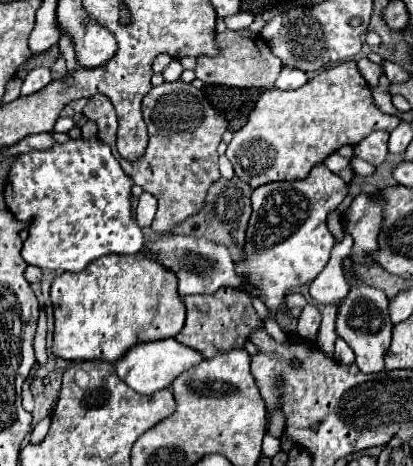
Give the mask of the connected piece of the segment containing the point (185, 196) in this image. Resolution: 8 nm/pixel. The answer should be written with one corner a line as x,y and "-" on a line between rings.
182,80
154,86
142,100
142,114
148,126
150,140
146,152
138,160
130,162
122,158
116,150
118,124
112,102
106,96
96,94
84,106
84,116
98,124
98,136
106,144
110,144
114,158
120,162
124,172
128,172
134,184
142,186
144,192
156,196
158,212
152,222
152,228
156,234
166,234
170,226
200,212
208,186
220,178
216,148
222,142
226,120
210,106
206,96
198,88
194,88
192,84
184,84

